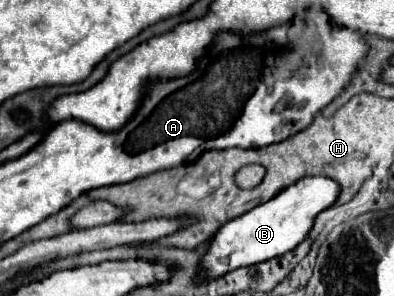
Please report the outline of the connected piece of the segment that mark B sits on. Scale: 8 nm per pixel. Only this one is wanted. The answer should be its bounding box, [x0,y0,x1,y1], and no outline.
[201,177,339,279]

